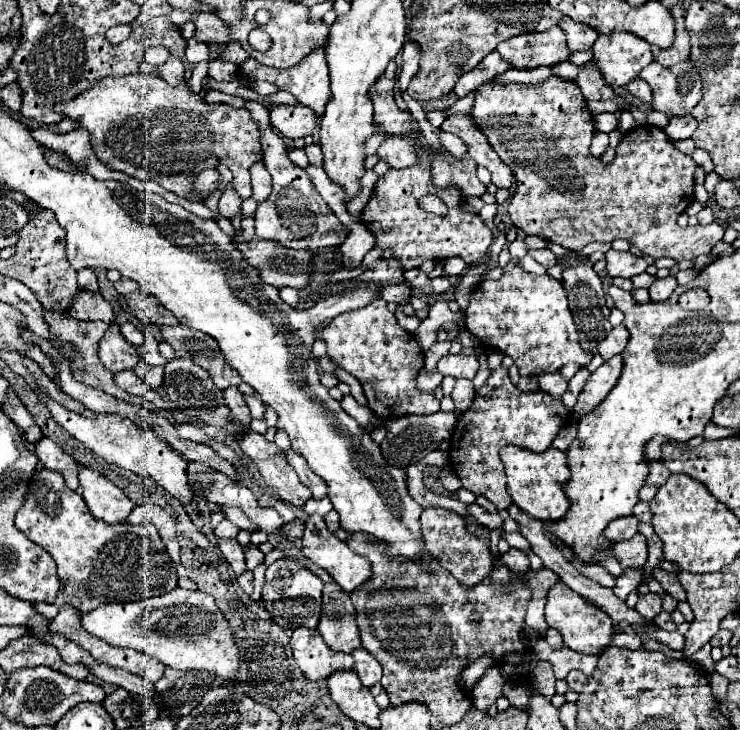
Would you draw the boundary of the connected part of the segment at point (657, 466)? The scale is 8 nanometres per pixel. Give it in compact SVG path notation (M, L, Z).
M661 461L651 463L651 465L649 465L649 469L651 469L651 475L647 475L645 485L655 485L655 487L661 487L661 485L667 481L667 477L671 475L671 473L669 473L669 471L661 465Z

